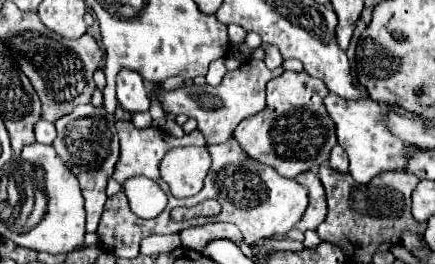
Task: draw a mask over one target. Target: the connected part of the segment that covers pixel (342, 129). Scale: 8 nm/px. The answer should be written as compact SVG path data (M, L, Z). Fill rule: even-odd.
M328 94L324 98L330 118L336 122L336 136L338 144L346 150L350 168L348 172L358 184L368 184L374 176L388 172L388 170L406 170L410 156L416 152L416 146L402 142L394 136L388 128L388 116L382 106L374 100L370 102L346 102L336 94Z

